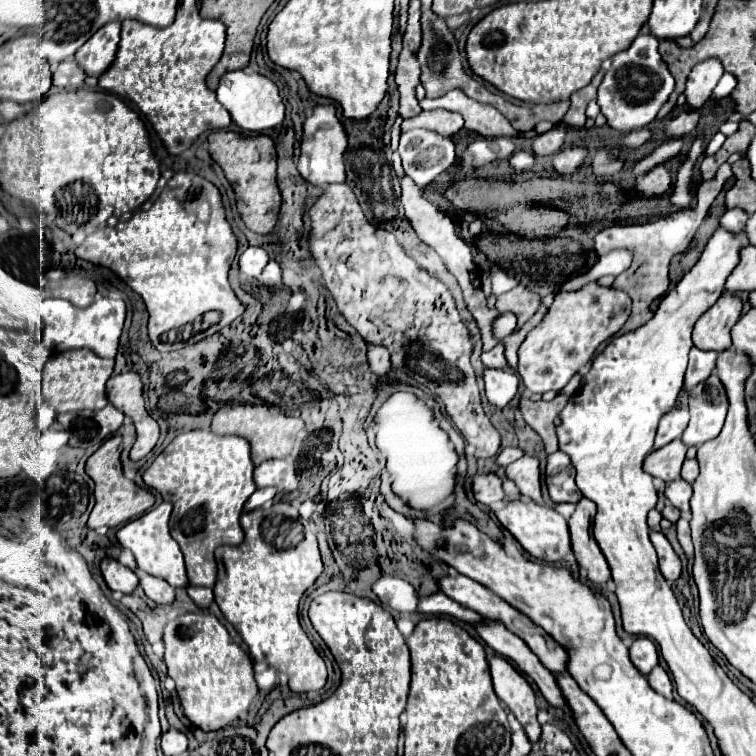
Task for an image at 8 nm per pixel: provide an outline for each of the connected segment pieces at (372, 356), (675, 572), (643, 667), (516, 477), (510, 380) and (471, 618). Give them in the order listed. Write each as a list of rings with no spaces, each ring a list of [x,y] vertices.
[[[368,344],[368,362],[378,376],[384,376],[390,370],[390,354],[382,344]]]
[[[650,532],[650,540],[658,552],[660,558],[660,570],[664,574],[664,578],[668,582],[676,582],[682,574],[682,562],[678,558],[678,554],[674,552],[674,548],[670,546],[670,542],[666,540],[666,536],[662,532]]]
[[[644,636],[636,638],[634,644],[630,646],[630,660],[642,674],[652,672],[652,668],[658,666],[656,644],[650,638],[644,638]]]
[[[522,456],[520,460],[506,466],[506,476],[516,482],[520,492],[536,502],[542,500],[540,490],[540,462],[532,456]]]
[[[488,368],[484,372],[484,384],[486,384],[488,402],[498,408],[504,408],[516,398],[520,378],[518,378],[518,374],[512,374],[506,370]]]
[[[442,592],[430,594],[430,596],[418,596],[418,612],[426,616],[452,616],[456,620],[464,620],[468,624],[476,624],[482,620],[480,614],[472,612],[470,608],[464,608],[462,604],[456,604],[452,598],[448,598]]]

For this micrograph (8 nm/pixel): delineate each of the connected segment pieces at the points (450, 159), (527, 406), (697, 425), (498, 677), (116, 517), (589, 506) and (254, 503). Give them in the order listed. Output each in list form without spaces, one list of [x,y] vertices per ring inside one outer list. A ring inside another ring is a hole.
[[[418,128],[400,134],[400,156],[404,172],[424,188],[440,172],[452,168],[456,158],[456,142],[448,134]]]
[[[556,396],[552,402],[532,402],[532,400],[520,400],[520,410],[528,426],[532,426],[540,438],[544,440],[546,452],[552,454],[558,450],[558,436],[554,428],[554,418],[562,412],[562,408],[568,404],[568,396]]]
[[[716,374],[690,390],[688,410],[690,424],[682,434],[686,446],[700,446],[720,434],[728,412],[728,398],[726,388]]]
[[[502,656],[490,658],[490,674],[494,692],[512,710],[516,720],[524,726],[530,742],[540,738],[540,724],[536,720],[536,692],[526,678]]]
[[[112,436],[108,438],[88,460],[86,460],[86,474],[94,480],[94,510],[88,518],[88,528],[96,530],[100,526],[120,526],[126,524],[128,520],[134,520],[138,516],[142,516],[146,510],[152,508],[154,504],[154,496],[144,490],[138,488],[132,480],[126,480],[122,474],[122,464],[120,464],[120,452],[122,452],[122,436]]]
[[[582,498],[576,504],[576,512],[568,520],[570,536],[572,536],[572,550],[576,560],[582,568],[586,568],[588,578],[592,582],[606,582],[610,580],[610,566],[600,552],[591,532],[591,524],[597,512],[597,506],[592,500]]]
[[[258,488],[258,490],[248,498],[248,502],[244,504],[244,510],[246,510],[246,512],[250,512],[250,510],[260,508],[264,502],[272,500],[272,498],[274,498],[274,494],[276,494],[276,488]]]

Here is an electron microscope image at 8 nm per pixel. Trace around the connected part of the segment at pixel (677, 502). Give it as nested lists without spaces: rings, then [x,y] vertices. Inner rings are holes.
[[[678,478],[678,480],[674,480],[672,484],[668,484],[668,488],[666,488],[666,498],[682,512],[682,516],[684,516],[686,520],[690,520],[692,486],[690,486],[686,480]]]

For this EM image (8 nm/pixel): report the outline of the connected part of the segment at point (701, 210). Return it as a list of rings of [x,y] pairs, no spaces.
[[[725,162],[718,169],[714,180],[702,181],[702,184],[698,186],[698,190],[694,194],[696,204],[692,208],[678,210],[678,212],[670,214],[668,218],[654,220],[646,226],[612,226],[612,228],[606,228],[606,230],[596,234],[594,240],[596,240],[596,252],[598,254],[606,254],[614,248],[634,250],[634,262],[632,262],[630,270],[620,274],[612,284],[614,288],[624,290],[632,298],[632,314],[630,314],[628,322],[624,324],[624,328],[620,330],[620,334],[630,332],[636,326],[640,328],[642,324],[646,324],[654,316],[654,312],[650,310],[650,304],[666,294],[666,284],[670,284],[670,280],[668,280],[668,262],[670,262],[670,258],[688,248],[688,244],[692,242],[698,226],[706,218],[712,200],[722,191],[728,178],[732,178],[732,168],[729,163]]]

